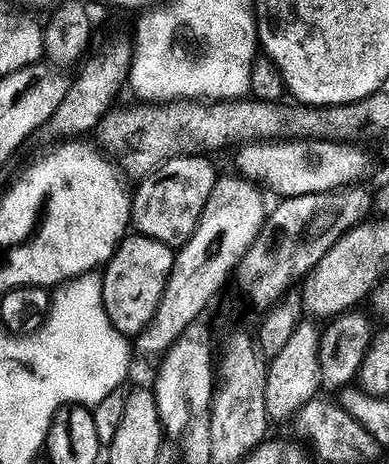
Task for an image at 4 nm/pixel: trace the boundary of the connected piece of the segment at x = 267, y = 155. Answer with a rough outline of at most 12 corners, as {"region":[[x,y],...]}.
{"region":[[323,138],[242,145],[236,173],[282,199],[358,183],[369,158]]}

